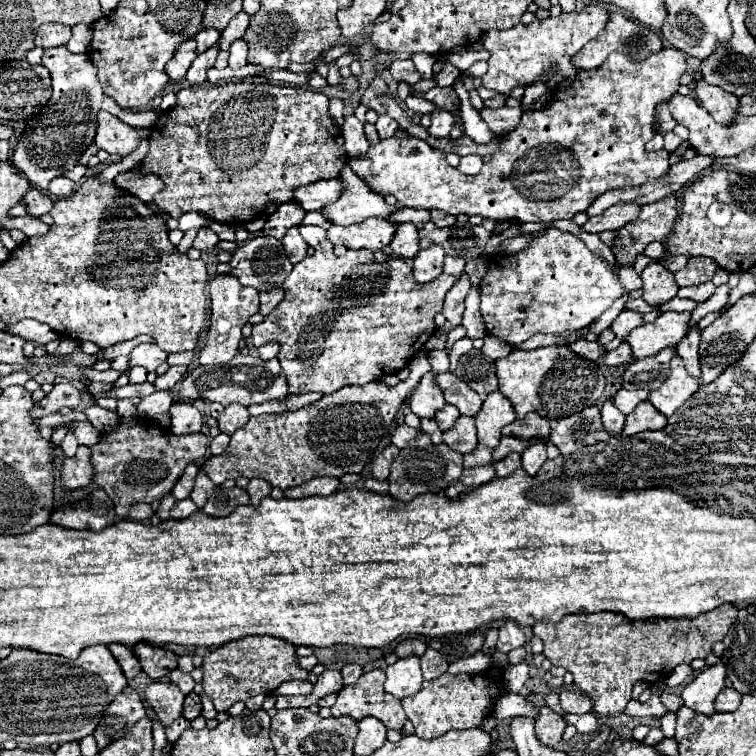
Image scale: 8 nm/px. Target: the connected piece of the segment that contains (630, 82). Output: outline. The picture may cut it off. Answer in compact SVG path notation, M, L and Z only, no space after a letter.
M663 48L663 50L659 50L659 52L651 54L651 56L647 56L645 60L631 60L631 58L623 56L621 52L611 54L599 68L587 70L587 72L579 72L579 74L577 74L577 80L573 80L573 84L571 84L569 88L565 88L565 90L555 90L553 96L551 96L551 100L549 100L551 104L547 104L543 110L523 112L519 126L517 126L513 132L501 136L499 150L493 154L493 158L491 158L487 164L483 164L481 172L475 174L475 176L461 174L457 168L453 168L453 166L447 164L445 154L443 154L441 150L433 150L425 140L419 140L419 138L413 138L413 136L401 136L401 138L393 136L393 138L381 140L379 144L369 146L367 156L359 156L359 158L355 158L355 162L353 162L353 158L351 158L349 164L351 164L353 172L355 172L361 180L367 182L367 186L371 188L371 192L379 192L379 196L389 196L389 194L391 194L391 196L397 198L397 202L399 202L401 206L425 208L425 210L443 210L443 212L449 212L449 214L453 214L453 216L459 216L459 214L467 214L467 216L481 214L483 218L493 218L493 220L499 220L499 222L503 222L503 220L513 220L513 218L515 218L517 222L571 220L575 214L585 212L585 210L593 204L593 200L595 200L597 196L601 196L603 192L607 192L607 190L621 188L621 186L625 186L625 184L643 184L643 182L647 182L647 180L651 180L651 178L659 178L659 176L667 174L667 170L669 170L669 152L667 152L667 150L647 152L647 150L645 150L645 144L647 144L647 140L651 140L651 138L655 136L655 128L653 128L653 122L655 122L653 110L655 110L655 106L657 106L659 102L667 100L669 96L673 96L673 94L677 92L677 88L679 88L679 78L685 74L685 70L687 70L687 62L685 62L683 52L673 50L673 48Z

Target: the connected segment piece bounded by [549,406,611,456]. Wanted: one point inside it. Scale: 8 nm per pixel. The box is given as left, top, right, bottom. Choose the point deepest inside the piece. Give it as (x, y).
(569, 434)

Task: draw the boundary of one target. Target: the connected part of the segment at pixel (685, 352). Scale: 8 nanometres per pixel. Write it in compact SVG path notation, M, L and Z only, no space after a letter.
M691 328L691 332L685 336L683 342L679 342L677 346L677 356L685 362L685 370L689 372L689 376L701 378L701 370L699 370L699 328Z

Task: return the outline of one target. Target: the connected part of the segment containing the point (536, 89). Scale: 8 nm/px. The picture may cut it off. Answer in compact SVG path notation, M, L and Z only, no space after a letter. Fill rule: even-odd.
M535 82L535 84L527 86L525 96L523 96L523 100L521 100L521 108L525 108L525 106L537 102L537 100L539 100L543 94L547 94L547 92L549 92L549 88L547 88L545 82Z

